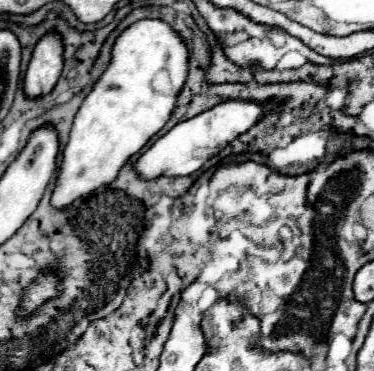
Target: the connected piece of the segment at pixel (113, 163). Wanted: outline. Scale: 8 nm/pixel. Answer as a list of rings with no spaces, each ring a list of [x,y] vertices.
[[[145,18],[125,28],[111,48],[109,64],[75,116],[51,204],[55,208],[67,208],[73,200],[111,184],[127,160],[167,124],[187,74],[187,44],[169,22]]]

